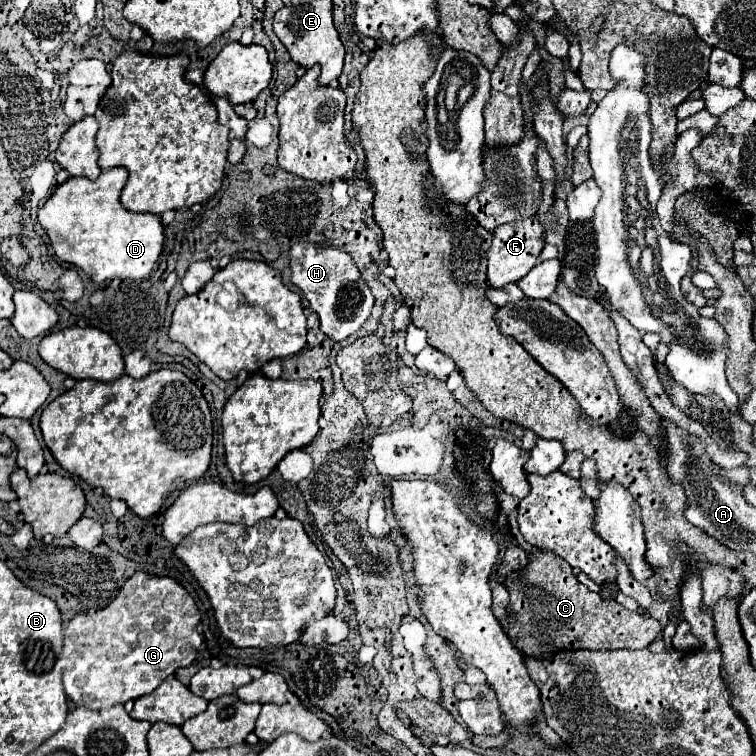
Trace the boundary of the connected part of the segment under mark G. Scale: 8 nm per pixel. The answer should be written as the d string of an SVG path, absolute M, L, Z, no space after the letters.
M135 572L127 578L119 594L105 608L87 608L87 616L73 616L67 625L61 619L63 648L55 661L55 672L61 672L67 706L69 701L91 710L107 710L115 704L151 694L177 668L193 664L201 646L201 636L195 630L199 622L201 612L193 596L177 580L147 572Z

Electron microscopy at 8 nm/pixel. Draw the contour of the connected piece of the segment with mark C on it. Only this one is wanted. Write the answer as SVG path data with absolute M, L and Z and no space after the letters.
M533 548L525 568L507 572L505 588L509 592L509 606L507 606L507 618L501 622L501 626L505 628L513 646L529 658L551 658L551 656L555 656L555 652L561 652L561 650L645 648L661 632L661 624L655 618L643 616L639 612L631 612L631 610L623 608L619 602L605 600L597 592L591 592L587 586L583 586L575 578L575 574L571 572L571 566L551 550Z

